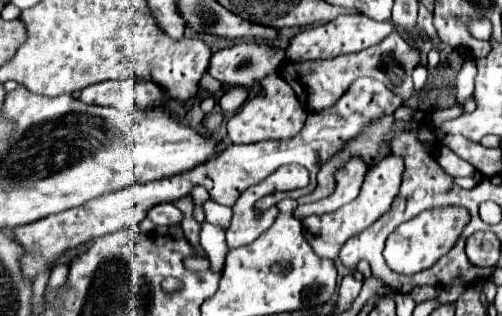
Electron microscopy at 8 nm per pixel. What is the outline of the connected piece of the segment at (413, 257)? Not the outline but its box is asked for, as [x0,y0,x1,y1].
[385,206,469,274]

